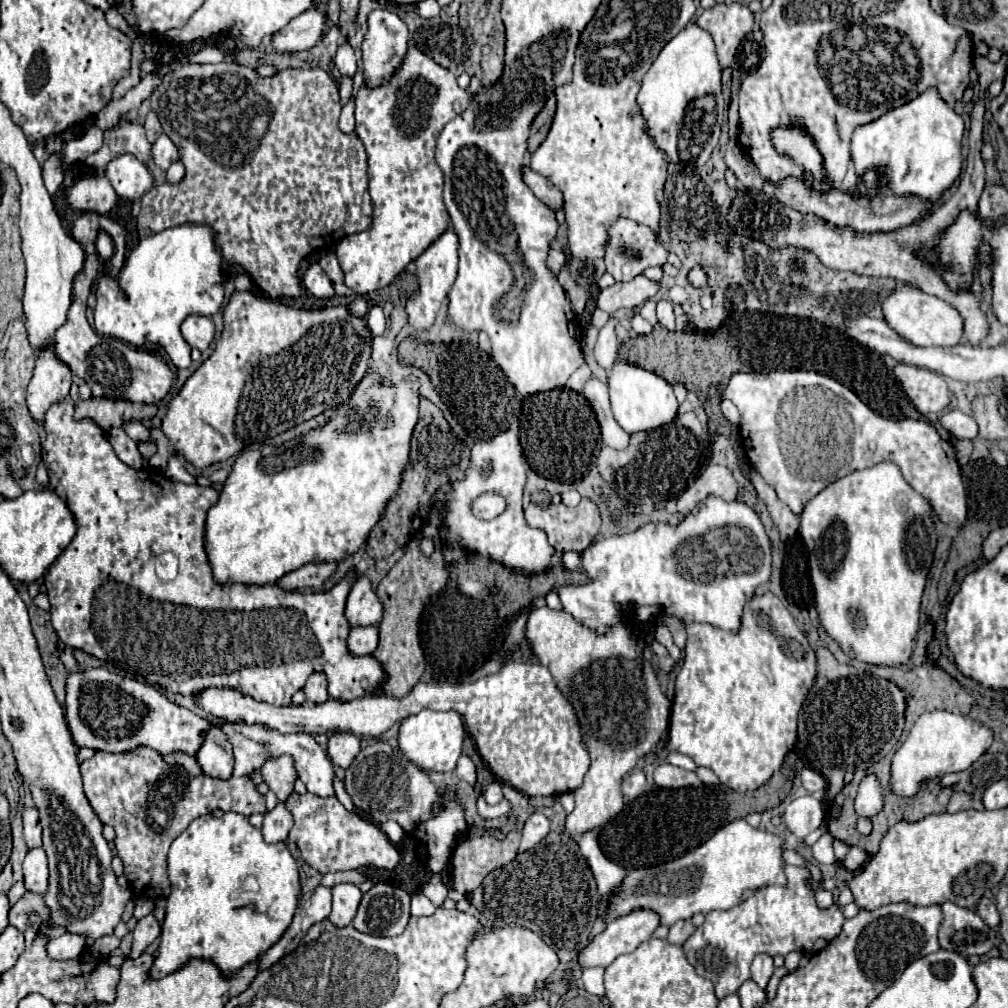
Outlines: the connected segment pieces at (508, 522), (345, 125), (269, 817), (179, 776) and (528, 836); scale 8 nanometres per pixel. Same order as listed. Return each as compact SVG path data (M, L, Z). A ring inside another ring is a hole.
M498 430L496 436L482 436L474 440L470 466L464 470L464 478L450 484L446 492L444 516L440 524L440 540L442 544L460 542L460 546L470 552L488 556L514 572L546 572L556 564L562 564L566 570L580 570L580 554L578 552L556 552L546 538L544 530L530 528L524 512L522 512L522 492L526 484L526 460L522 454L522 446L518 442L518 434L514 430ZM494 492L506 500L506 510L494 520L480 520L472 514L472 502L484 494Z
M351 98L347 104L342 107L340 118L339 118L339 128L344 133L350 133L355 128L355 117L354 115L355 103L354 98Z
M282 802L274 810L264 814L262 834L268 844L286 842L290 828L292 828L292 814L286 810L286 806Z
M140 746L136 752L130 754L110 754L110 752L96 752L90 760L84 760L80 764L82 780L84 780L84 792L98 814L98 818L104 824L110 824L116 830L116 852L124 862L124 876L128 878L128 886L136 896L142 898L166 898L170 894L170 882L166 874L166 854L172 844L172 840L188 828L188 824L202 816L212 812L214 808L220 808L224 812L238 812L244 816L266 812L264 796L256 790L250 776L232 776L230 780L214 780L206 776L196 762L194 756L188 756L184 752L172 752L172 754L158 754L152 748Z
M534 812L522 826L522 840L520 840L520 852L530 850L532 846L536 846L546 834L550 832L548 826L548 818L540 812Z

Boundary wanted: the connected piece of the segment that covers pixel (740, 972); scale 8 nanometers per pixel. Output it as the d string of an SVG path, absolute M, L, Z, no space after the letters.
M784 866L788 884L766 886L756 890L746 902L732 910L708 912L704 924L684 942L684 954L696 968L696 974L710 980L716 990L716 998L738 992L738 988L750 978L750 964L756 954L790 954L792 950L808 952L818 938L832 940L840 934L844 914L840 906L820 908L814 898L814 890L808 886L810 870L806 866Z

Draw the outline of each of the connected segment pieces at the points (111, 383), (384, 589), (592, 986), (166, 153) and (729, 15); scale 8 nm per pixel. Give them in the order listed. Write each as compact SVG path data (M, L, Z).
M86 212L78 220L74 220L72 238L76 242L80 242L80 246L84 246L86 260L84 260L84 268L74 278L72 306L68 310L66 322L56 330L54 350L56 350L58 358L62 362L66 362L70 366L70 370L92 388L92 396L124 398L124 400L132 400L132 402L154 404L168 394L172 380L174 380L174 372L170 370L168 362L164 360L160 348L136 348L136 346L128 346L126 342L116 340L116 338L104 338L104 336L96 334L96 330L86 320L86 300L90 296L92 284L98 278L98 274L102 270L106 270L106 262L96 252L96 238L98 238L100 230L108 232L110 238L114 240L114 254L108 260L108 264L112 266L112 274L120 272L120 268L124 266L124 230L118 222L114 222L102 214L96 214L96 212Z
M412 540L406 554L392 566L388 576L378 584L376 594L384 606L384 618L378 626L378 648L372 654L384 668L386 680L380 686L380 692L386 696L404 696L408 694L420 676L426 670L426 658L420 648L418 638L418 622L424 608L424 602L440 592L448 580L446 562L442 558L442 550L436 548L432 556L424 556L418 548L418 542Z
M586 968L582 970L582 980L584 980L584 988L590 992L590 994L596 994L596 996L604 996L604 982L602 982L602 974L598 968Z
M162 134L152 144L152 158L154 158L156 166L160 166L162 170L168 170L170 164L178 160L178 148L174 146L174 142L166 134Z
M716 4L714 8L704 10L696 24L712 34L720 66L728 68L740 40L752 30L754 16L744 4Z

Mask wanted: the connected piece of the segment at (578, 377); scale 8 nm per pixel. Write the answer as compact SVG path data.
M588 364L580 366L580 368L570 376L570 380L568 380L568 388L570 388L570 390L582 390L582 386L586 384L586 380L588 380L590 376L592 376L592 372L590 372Z

